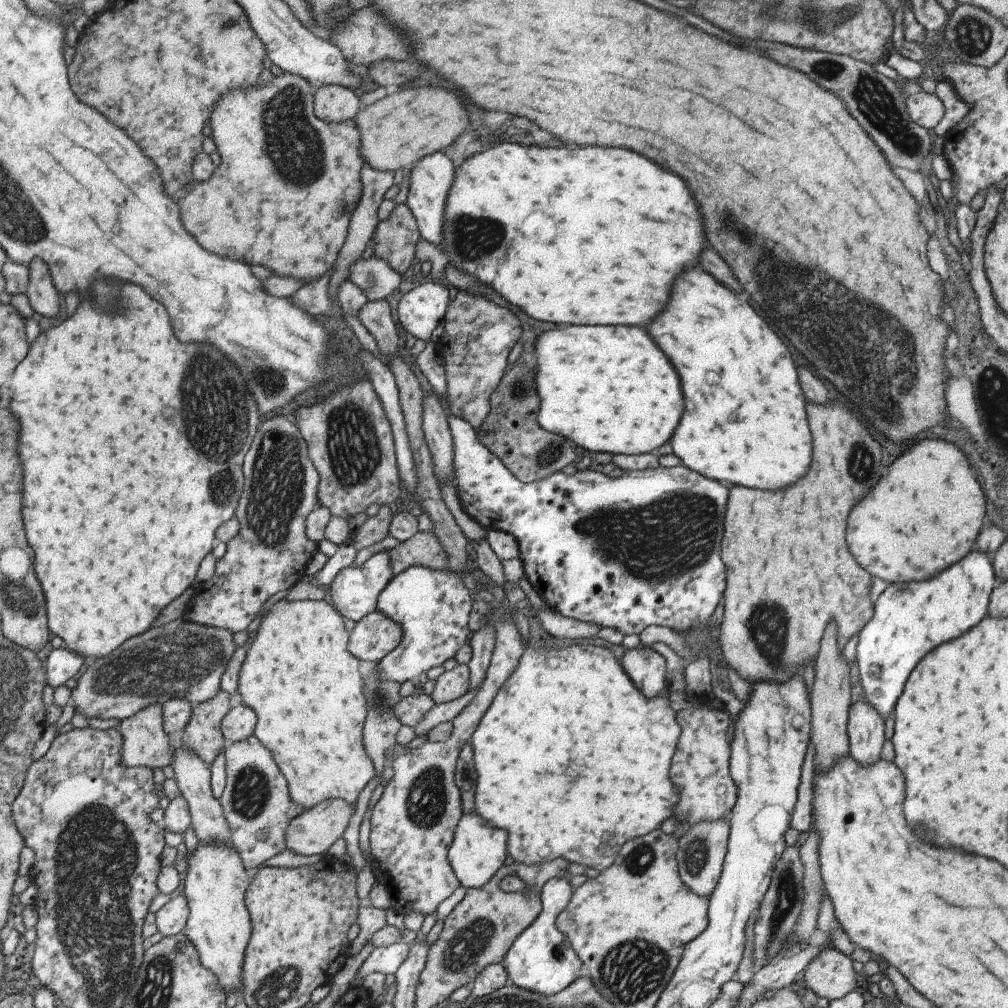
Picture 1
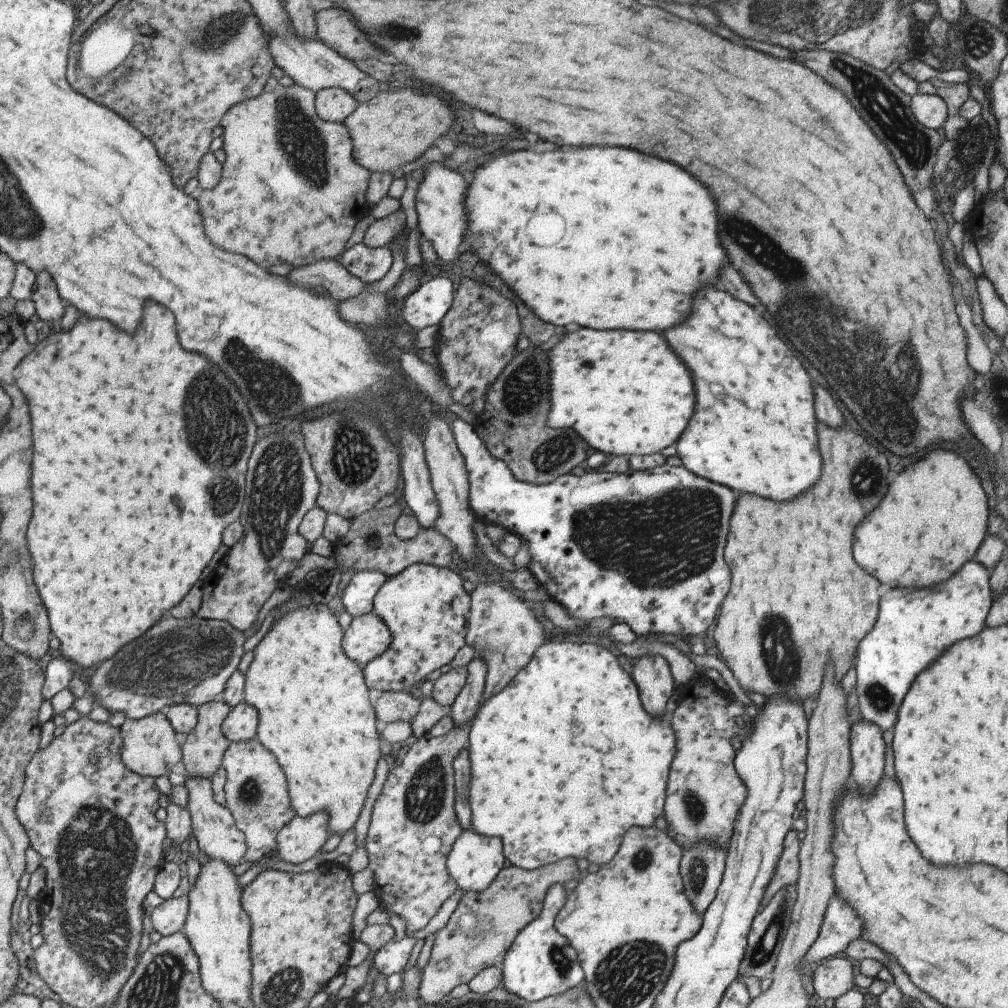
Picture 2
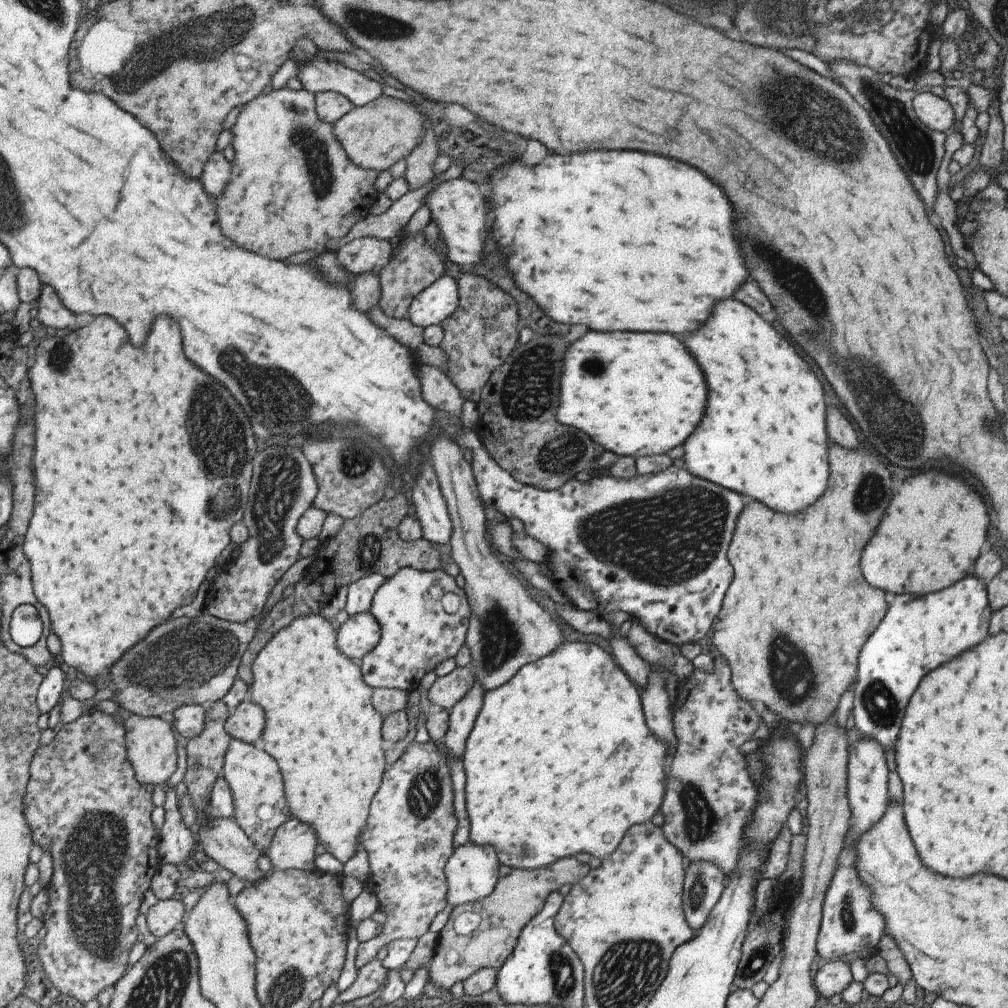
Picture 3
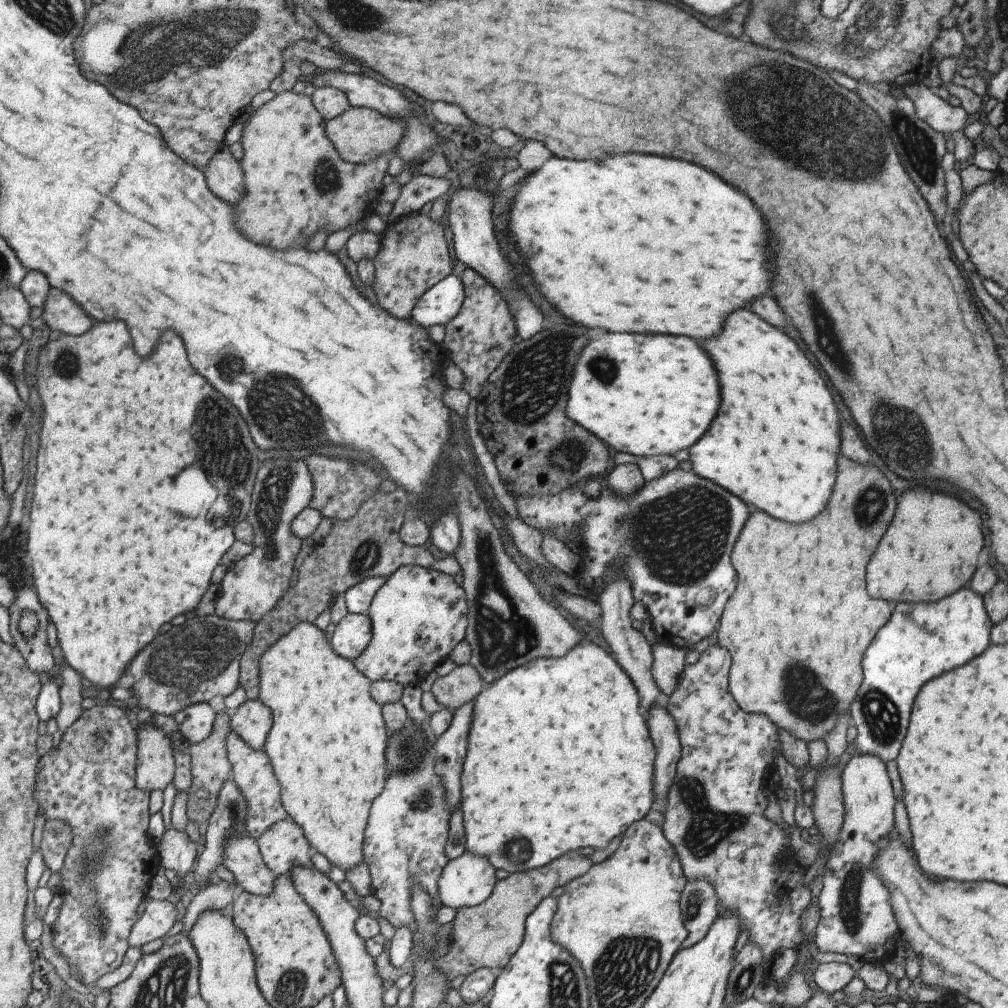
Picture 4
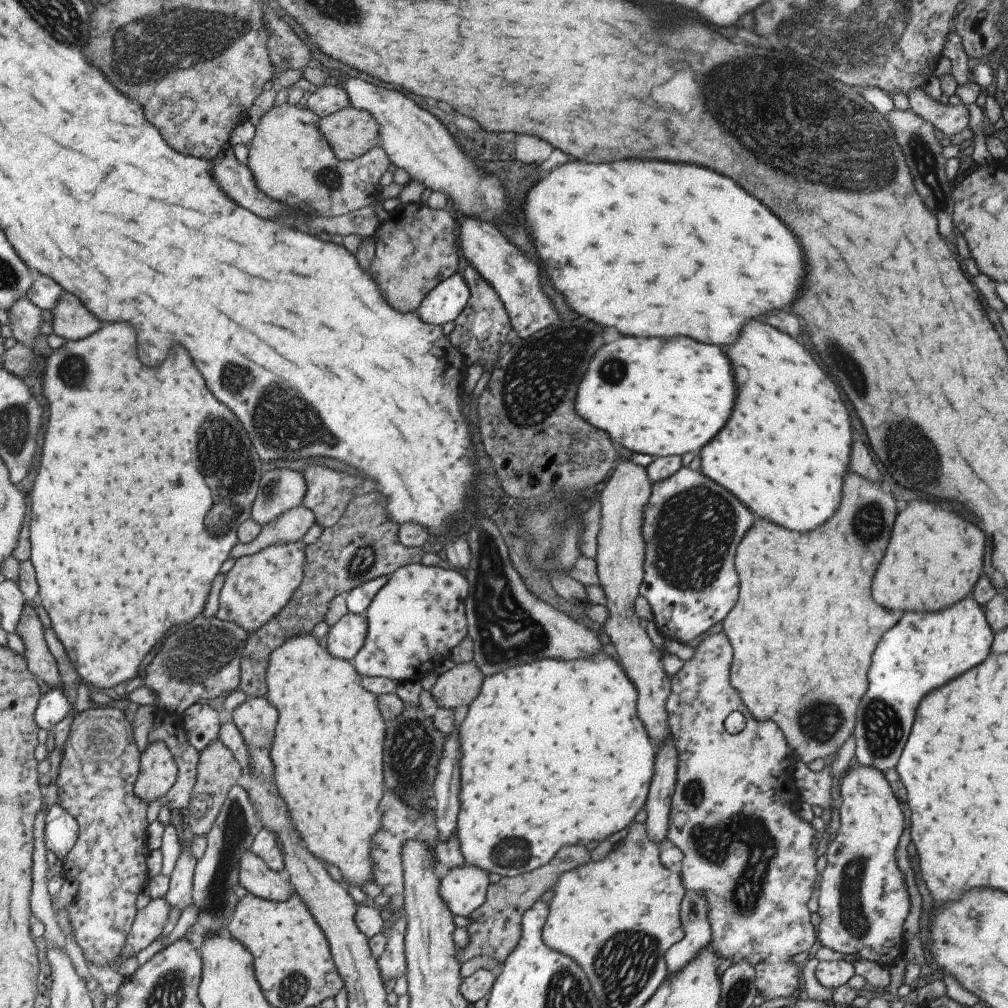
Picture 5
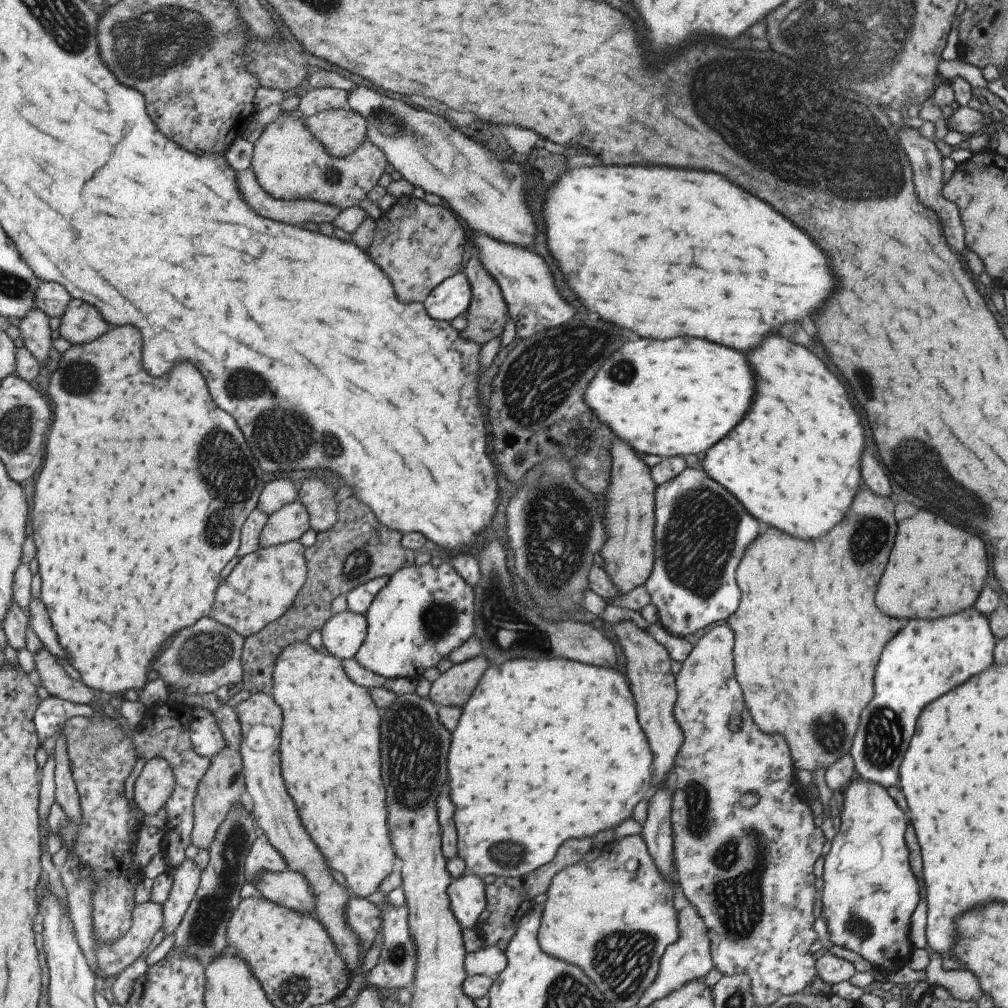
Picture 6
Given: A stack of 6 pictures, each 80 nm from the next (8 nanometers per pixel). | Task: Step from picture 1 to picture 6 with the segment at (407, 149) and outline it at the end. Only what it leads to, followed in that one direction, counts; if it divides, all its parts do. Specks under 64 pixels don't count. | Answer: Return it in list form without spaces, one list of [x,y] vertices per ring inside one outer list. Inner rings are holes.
[[[347,107],[319,112],[303,120],[332,157],[347,156],[366,139],[365,119]]]

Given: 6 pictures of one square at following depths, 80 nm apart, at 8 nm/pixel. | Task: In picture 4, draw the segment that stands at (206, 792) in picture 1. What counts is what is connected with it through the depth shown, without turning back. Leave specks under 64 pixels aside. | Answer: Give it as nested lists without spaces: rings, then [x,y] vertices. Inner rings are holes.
[[[229,833],[224,838],[222,865],[225,866],[238,886],[238,890],[252,895],[266,895],[273,888],[276,877],[262,861],[258,844],[247,835]]]

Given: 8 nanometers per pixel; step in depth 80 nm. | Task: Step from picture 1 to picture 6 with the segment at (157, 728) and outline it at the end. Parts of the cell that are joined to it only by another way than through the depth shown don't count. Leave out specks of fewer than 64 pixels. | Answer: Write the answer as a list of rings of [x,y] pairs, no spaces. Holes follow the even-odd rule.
[[[146,760],[133,784],[133,802],[145,813],[155,814],[172,793],[174,776],[167,760]]]

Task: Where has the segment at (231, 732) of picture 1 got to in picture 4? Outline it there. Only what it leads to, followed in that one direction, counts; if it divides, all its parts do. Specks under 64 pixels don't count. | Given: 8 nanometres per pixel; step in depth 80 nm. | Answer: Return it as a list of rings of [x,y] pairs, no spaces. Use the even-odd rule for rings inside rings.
[[[247,699],[229,719],[228,725],[245,744],[261,750],[269,726],[273,722],[271,710],[256,699]]]

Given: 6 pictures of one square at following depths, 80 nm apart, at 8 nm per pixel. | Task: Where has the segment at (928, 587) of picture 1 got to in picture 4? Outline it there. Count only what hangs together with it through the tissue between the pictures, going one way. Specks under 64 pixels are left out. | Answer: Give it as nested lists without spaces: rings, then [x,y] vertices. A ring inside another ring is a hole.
[[[959,588],[955,594],[951,596],[945,596],[943,600],[937,600],[937,602],[931,602],[931,604],[911,604],[911,602],[899,602],[895,604],[893,612],[891,612],[891,620],[887,620],[887,624],[883,624],[882,628],[879,628],[879,631],[873,636],[871,643],[865,648],[863,652],[863,658],[861,660],[861,684],[859,684],[859,692],[855,694],[855,700],[851,702],[849,706],[849,711],[851,714],[850,722],[855,727],[856,738],[854,742],[856,744],[856,751],[858,753],[868,753],[869,755],[878,757],[881,761],[889,760],[889,758],[896,758],[900,745],[902,744],[902,739],[904,738],[906,727],[909,720],[909,714],[911,714],[911,706],[913,705],[913,700],[917,696],[917,692],[923,688],[923,684],[927,684],[927,680],[935,674],[939,676],[937,672],[945,672],[945,670],[951,670],[955,666],[961,666],[965,664],[969,658],[981,654],[987,644],[989,644],[989,620],[987,620],[987,614],[983,610],[983,602],[981,602],[981,596],[975,594],[971,588]]]

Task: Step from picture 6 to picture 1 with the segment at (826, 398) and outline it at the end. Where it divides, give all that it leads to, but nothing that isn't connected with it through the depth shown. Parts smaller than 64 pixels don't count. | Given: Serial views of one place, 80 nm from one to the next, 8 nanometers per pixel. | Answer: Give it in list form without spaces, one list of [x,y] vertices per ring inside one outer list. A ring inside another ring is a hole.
[[[687,268],[673,280],[667,304],[647,324],[647,334],[673,364],[679,382],[683,382],[683,414],[669,440],[672,453],[685,468],[711,480],[727,480],[759,490],[779,490],[805,474],[811,438],[795,364],[783,342],[775,338],[745,300],[739,300],[703,270]]]

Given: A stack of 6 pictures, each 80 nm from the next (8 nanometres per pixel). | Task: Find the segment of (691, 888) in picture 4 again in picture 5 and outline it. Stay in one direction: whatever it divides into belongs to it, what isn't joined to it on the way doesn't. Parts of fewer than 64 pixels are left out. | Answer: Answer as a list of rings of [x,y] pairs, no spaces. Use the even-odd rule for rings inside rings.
[[[684,890],[679,909],[680,925],[684,935],[679,942],[668,948],[664,961],[668,974],[678,971],[710,940],[708,906],[700,892]]]

